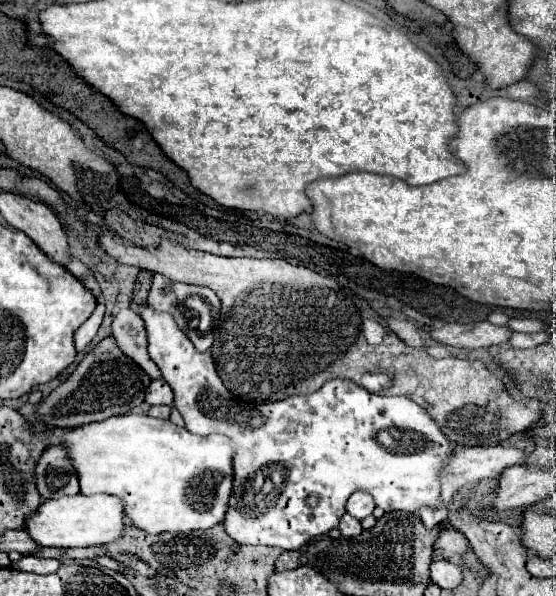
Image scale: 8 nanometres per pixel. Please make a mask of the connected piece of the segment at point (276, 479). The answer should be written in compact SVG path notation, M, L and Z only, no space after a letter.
M132 304L132 308L138 310L138 314L142 316L144 324L146 324L146 330L148 330L148 354L156 362L156 366L160 368L162 378L170 384L170 388L174 392L174 406L182 414L182 418L186 422L186 428L192 434L198 434L198 436L208 436L208 434L214 434L214 432L224 434L224 436L230 438L230 442L232 442L232 446L236 450L234 460L232 460L232 466L234 466L234 486L232 486L232 494L230 494L230 500L228 500L228 510L226 510L226 516L224 516L224 530L238 544L262 544L262 546L278 546L282 550L298 550L302 544L306 544L314 536L326 534L328 530L336 528L338 522L340 522L340 518L342 518L342 514L344 514L344 510L346 510L346 500L350 498L350 494L354 494L358 490L370 492L370 496L374 498L376 506L380 506L384 512L392 512L392 510L418 512L422 506L432 506L432 508L438 508L440 506L440 478L438 478L438 470L440 470L444 458L452 452L452 446L450 446L450 440L446 440L446 436L440 432L438 424L434 424L426 416L426 412L418 404L414 404L410 398L372 394L372 392L364 390L362 386L358 386L352 380L334 378L334 380L328 380L320 390L316 390L312 394L290 396L290 398L284 398L284 400L274 402L274 404L250 404L250 402L242 402L242 400L234 398L226 390L226 386L222 384L222 380L218 378L210 352L198 352L194 348L194 344L190 342L190 338L176 326L176 322L174 322L174 318L170 314L154 312L146 304L142 304L142 306Z

